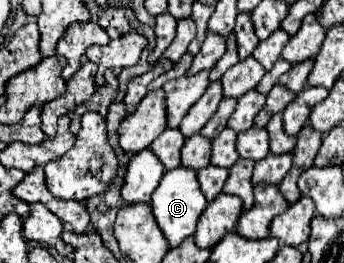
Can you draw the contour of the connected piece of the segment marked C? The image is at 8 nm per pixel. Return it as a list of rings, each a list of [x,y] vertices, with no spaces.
[[[183,165],[175,167],[171,171],[165,171],[163,179],[159,181],[159,185],[151,197],[151,205],[153,205],[155,219],[169,241],[169,247],[177,247],[185,237],[195,233],[197,219],[203,213],[203,209],[207,207],[207,199],[203,197],[201,189],[199,189],[197,171],[195,169],[183,169]]]

